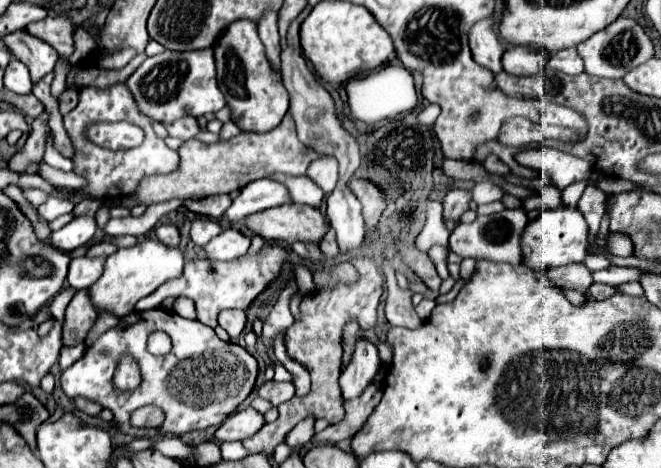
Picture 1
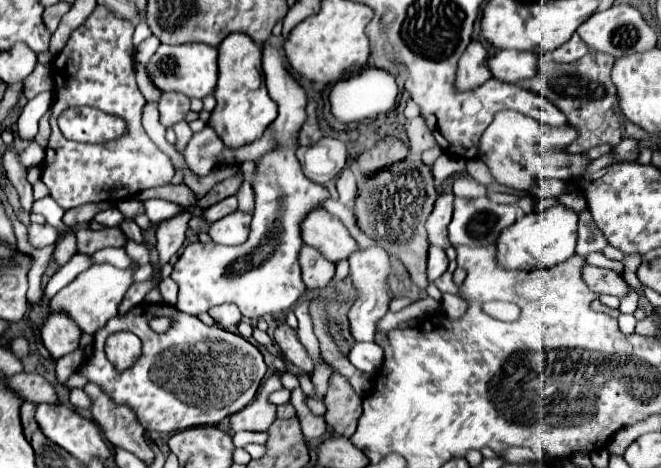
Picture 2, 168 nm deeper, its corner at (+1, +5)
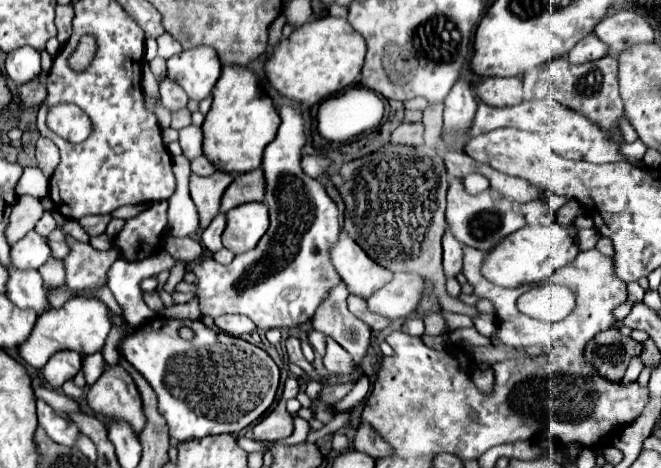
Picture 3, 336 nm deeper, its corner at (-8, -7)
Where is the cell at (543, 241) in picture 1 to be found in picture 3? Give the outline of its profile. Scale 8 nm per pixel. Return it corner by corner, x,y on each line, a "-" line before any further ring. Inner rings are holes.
562,224
546,226
524,226
518,232
512,232
488,254
484,262
484,276
502,288
516,288
522,284
534,284
548,280
556,270
570,264
580,254
576,244
574,228
564,228

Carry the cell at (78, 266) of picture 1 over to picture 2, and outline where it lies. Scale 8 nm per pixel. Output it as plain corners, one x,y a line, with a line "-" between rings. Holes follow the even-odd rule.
103,248
99,252
93,254
93,262
95,264
103,264
103,262
109,262
117,268
123,268
123,270
129,270
129,268
135,268
135,262
127,256
127,252
123,248

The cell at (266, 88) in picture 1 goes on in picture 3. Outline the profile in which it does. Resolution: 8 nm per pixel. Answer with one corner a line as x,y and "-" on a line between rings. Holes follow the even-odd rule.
224,66
222,76
212,92
214,102
206,120
202,124
204,132
204,154
208,160
224,172
244,174
256,170
262,164
262,152
268,142
276,138
276,130
280,126
280,116
268,96
264,96
258,74
250,68
240,66

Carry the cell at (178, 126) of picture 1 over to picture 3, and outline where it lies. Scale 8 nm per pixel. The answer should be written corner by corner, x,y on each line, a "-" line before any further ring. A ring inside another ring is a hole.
170,80
160,82
160,96
162,96
162,104
168,112
178,112
188,106
188,96
180,90
178,84
172,84

